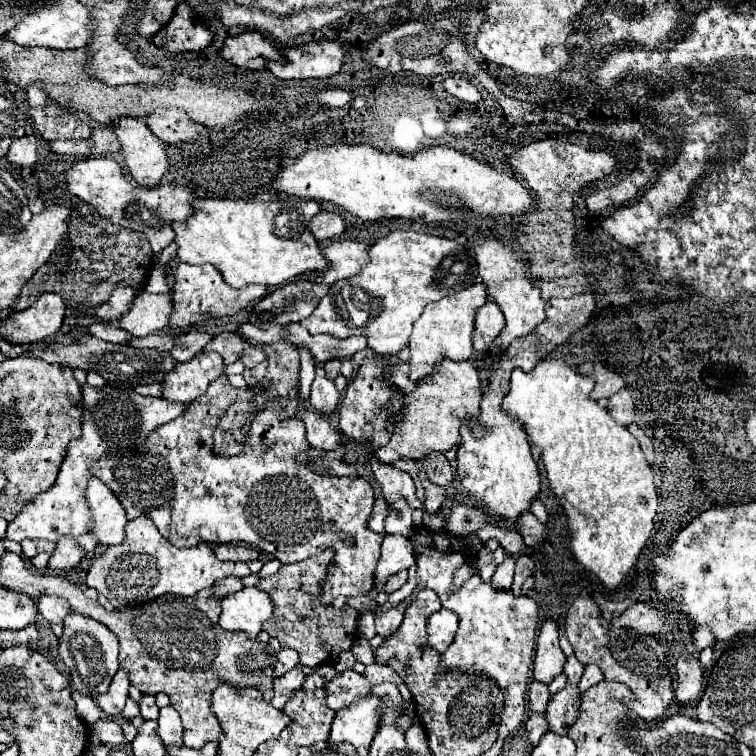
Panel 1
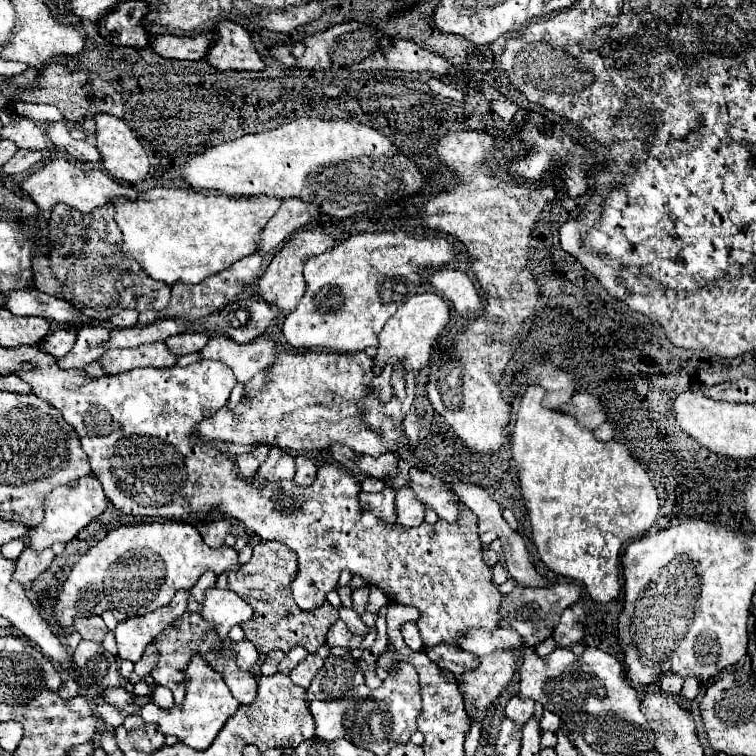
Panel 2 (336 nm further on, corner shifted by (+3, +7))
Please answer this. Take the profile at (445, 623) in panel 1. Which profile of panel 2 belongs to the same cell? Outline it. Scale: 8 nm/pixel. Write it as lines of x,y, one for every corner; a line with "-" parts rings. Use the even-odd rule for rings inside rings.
408,621
402,625
402,637
404,637
404,643
412,649
412,651
422,651
422,639
420,639
420,631
416,627
416,623

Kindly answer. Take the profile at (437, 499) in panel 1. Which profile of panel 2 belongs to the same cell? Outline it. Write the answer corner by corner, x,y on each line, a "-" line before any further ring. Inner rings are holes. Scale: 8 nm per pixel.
404,485
396,493
396,513
398,513
398,523
406,527
416,527
418,523
424,521
424,509
426,505
414,495
414,491

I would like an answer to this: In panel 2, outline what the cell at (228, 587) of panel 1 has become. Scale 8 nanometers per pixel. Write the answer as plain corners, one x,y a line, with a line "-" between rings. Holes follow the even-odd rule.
182,589
174,595
168,607
160,607
150,615
142,615
142,617
134,617
118,623
118,627
114,629
116,643
118,643
118,657
138,663
146,645
152,641
152,637
162,633
166,625
170,625
180,613
186,611
190,597
192,593

